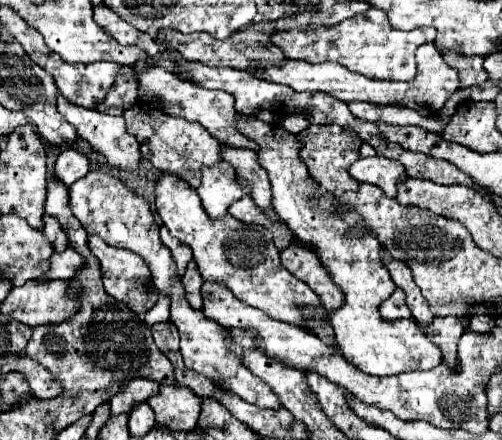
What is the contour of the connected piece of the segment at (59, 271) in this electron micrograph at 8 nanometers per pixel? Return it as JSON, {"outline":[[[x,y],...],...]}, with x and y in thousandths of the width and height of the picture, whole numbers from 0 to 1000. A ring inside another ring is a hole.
{"outline":[[[133,559],[122,577],[102,582],[102,618],[74,636],[141,636],[161,609],[173,605],[173,591],[141,559]]]}

